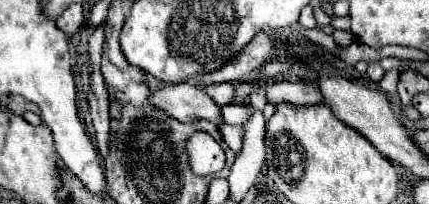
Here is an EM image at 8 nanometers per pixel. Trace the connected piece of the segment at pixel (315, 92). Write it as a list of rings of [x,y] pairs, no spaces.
[[[267,83],[265,97],[273,105],[317,105],[323,103],[323,95],[317,87],[311,87],[307,83]]]

